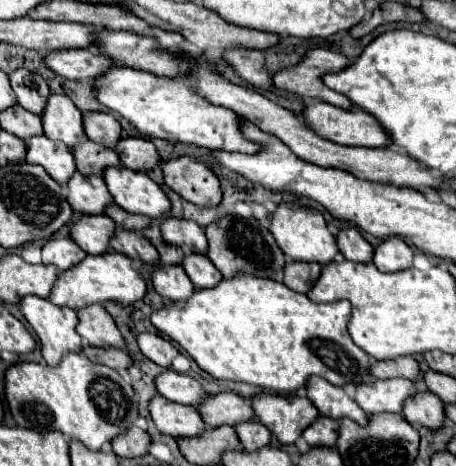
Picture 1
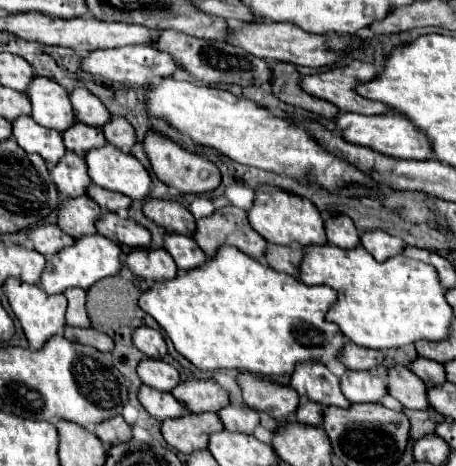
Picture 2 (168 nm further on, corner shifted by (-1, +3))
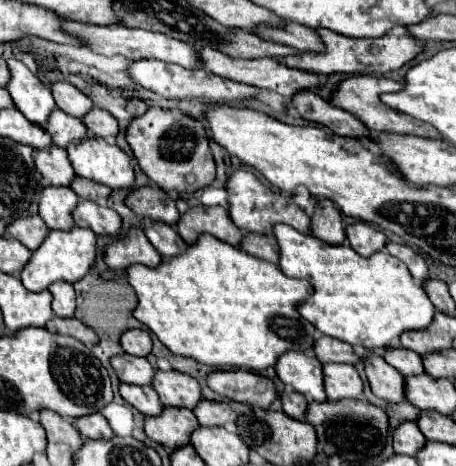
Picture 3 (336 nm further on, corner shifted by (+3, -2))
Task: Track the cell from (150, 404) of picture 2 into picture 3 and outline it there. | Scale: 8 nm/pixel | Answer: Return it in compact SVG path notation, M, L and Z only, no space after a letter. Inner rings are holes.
M120 384L122 398L134 406L144 416L158 416L162 414L164 406L152 386L134 386L134 384Z

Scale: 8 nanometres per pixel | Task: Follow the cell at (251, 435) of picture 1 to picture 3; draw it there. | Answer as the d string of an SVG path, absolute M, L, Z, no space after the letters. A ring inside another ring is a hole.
M204 400L194 410L200 426L224 426L228 422L236 422L238 414L226 402Z

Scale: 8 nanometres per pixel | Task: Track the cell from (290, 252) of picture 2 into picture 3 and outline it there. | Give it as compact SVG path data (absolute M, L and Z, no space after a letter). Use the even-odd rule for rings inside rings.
M248 234L242 238L242 244L240 248L244 252L248 252L250 256L254 258L260 258L260 260L266 260L270 264L278 264L280 262L280 252L278 252L278 242L276 238L264 238L264 236L258 236L258 234Z

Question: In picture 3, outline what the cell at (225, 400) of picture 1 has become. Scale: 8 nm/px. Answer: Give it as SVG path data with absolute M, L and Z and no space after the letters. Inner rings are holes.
M156 370L156 378L152 382L152 388L158 392L160 402L164 406L174 408L196 408L196 404L202 400L200 384L182 372L162 372Z

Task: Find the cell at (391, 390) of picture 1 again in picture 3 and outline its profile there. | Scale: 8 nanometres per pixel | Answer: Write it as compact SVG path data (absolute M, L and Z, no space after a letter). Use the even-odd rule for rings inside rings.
M328 364L324 366L324 384L328 400L358 400L364 394L364 382L356 368L350 364Z

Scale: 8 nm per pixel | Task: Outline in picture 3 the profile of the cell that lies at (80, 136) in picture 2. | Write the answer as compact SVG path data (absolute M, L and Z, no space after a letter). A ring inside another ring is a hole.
M54 110L52 116L48 118L46 130L52 134L52 142L60 148L66 148L68 142L74 140L84 140L86 138L86 126L82 120L76 120L62 110Z

